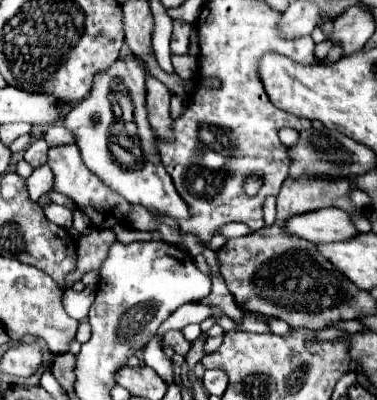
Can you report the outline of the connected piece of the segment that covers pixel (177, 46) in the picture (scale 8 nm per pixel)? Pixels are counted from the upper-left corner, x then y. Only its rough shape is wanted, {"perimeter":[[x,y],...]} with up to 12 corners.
{"perimeter":[[175,20],[171,52],[187,52],[191,24]]}

